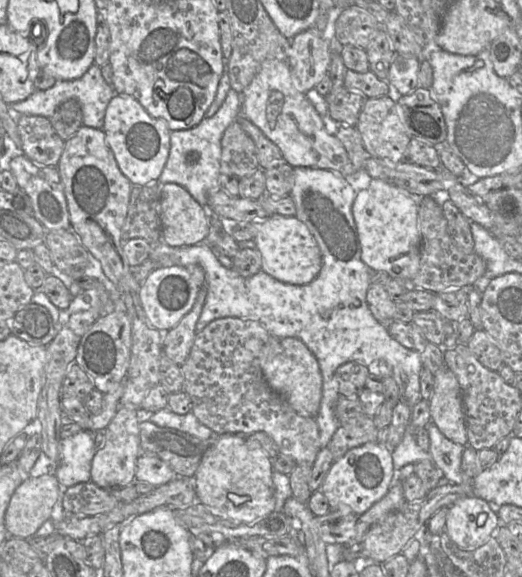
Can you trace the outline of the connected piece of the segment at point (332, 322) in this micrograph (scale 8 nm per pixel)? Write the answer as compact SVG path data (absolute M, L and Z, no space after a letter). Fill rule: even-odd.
M295 167L294 184L289 196L292 198L296 217L302 221L315 238L322 256L322 267L317 277L308 284L292 285L280 282L267 273L259 271L253 276L242 277L232 269L221 265L213 255L213 247L206 242L192 246L171 247L163 240L152 246L149 259L161 267L200 266L207 281L207 295L200 317L196 323L196 332L201 332L210 322L220 318L233 317L256 321L274 337L296 337L300 339L316 357L322 375L322 398L315 421L319 428L320 449L327 446L340 423L334 409L340 394L338 383L334 378L336 369L347 362L357 362L368 367L374 360L385 360L392 367L393 377L399 387L399 400L405 401L412 409L422 400L420 372L423 369L420 353L406 348L391 337L387 325L380 323L371 313L366 296L371 286L368 266L361 260L361 246L352 215L352 205L356 192L341 174L331 170Z

